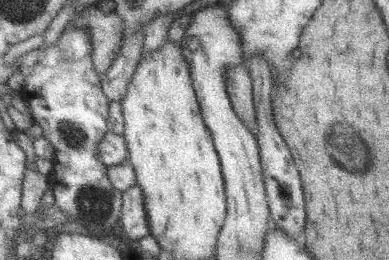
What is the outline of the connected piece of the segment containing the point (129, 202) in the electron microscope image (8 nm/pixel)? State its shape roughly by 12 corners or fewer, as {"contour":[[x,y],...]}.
{"contour":[[141,185],[125,191],[122,223],[132,241],[152,233]]}

